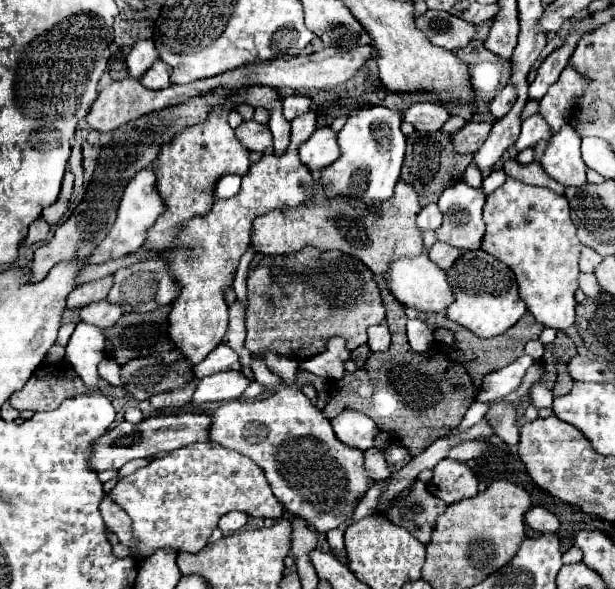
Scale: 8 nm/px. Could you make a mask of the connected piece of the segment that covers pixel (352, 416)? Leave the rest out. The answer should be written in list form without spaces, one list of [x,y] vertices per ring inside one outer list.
[[[346,410],[330,420],[334,434],[342,444],[358,450],[368,450],[374,446],[374,438],[378,436],[378,426],[366,414]]]

